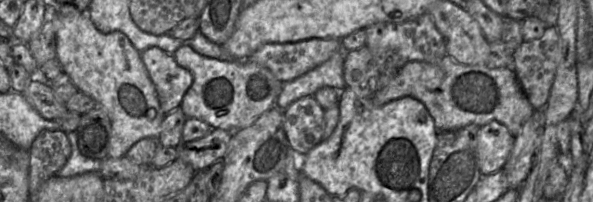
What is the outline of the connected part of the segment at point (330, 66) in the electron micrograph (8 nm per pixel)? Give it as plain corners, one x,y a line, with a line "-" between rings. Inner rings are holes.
342,49
335,52
321,65
296,79
283,83
276,106
285,110
291,103
302,97
314,96
315,92
322,87
343,90
346,87
344,61
345,52

